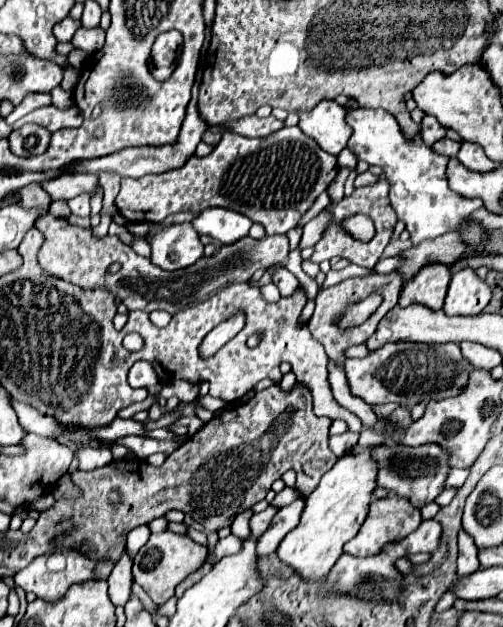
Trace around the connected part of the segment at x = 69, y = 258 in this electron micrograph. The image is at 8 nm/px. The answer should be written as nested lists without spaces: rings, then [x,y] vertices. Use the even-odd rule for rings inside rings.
[[[51,213],[37,219],[35,227],[43,233],[43,239],[45,239],[37,255],[43,271],[81,287],[107,285],[127,305],[129,311],[141,309],[147,313],[163,309],[173,315],[185,309],[187,305],[199,303],[205,297],[207,299],[213,297],[217,291],[233,283],[245,283],[251,279],[251,275],[257,269],[267,269],[273,263],[283,261],[289,249],[287,235],[271,235],[261,241],[245,237],[229,247],[221,247],[213,257],[203,257],[201,263],[193,267],[169,273],[169,271],[161,271],[159,267],[153,267],[149,259],[139,257],[121,239],[111,237],[111,235],[95,237],[91,229],[75,227],[67,219],[57,219]],[[113,263],[119,263],[121,269],[117,273],[107,273],[109,265]]]

